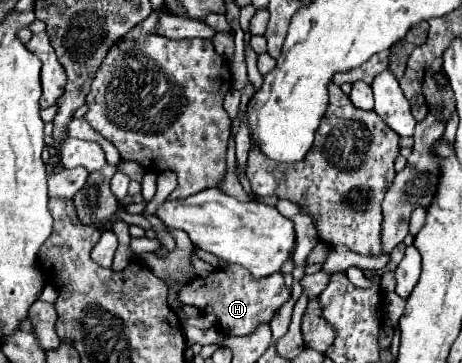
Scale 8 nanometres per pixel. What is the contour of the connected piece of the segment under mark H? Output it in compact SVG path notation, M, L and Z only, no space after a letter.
M225 266L211 272L207 278L193 278L179 292L183 304L197 306L203 314L217 316L217 330L231 336L247 336L261 322L271 322L273 312L281 308L291 298L289 290L283 284L283 274L271 274L269 278L255 280L243 266Z

